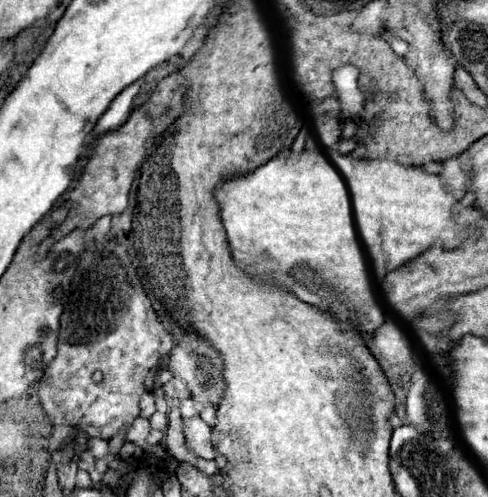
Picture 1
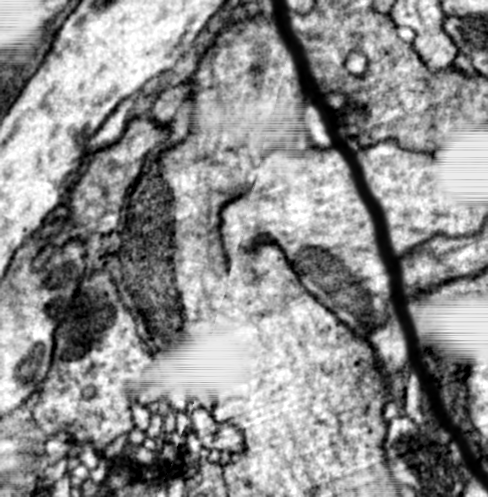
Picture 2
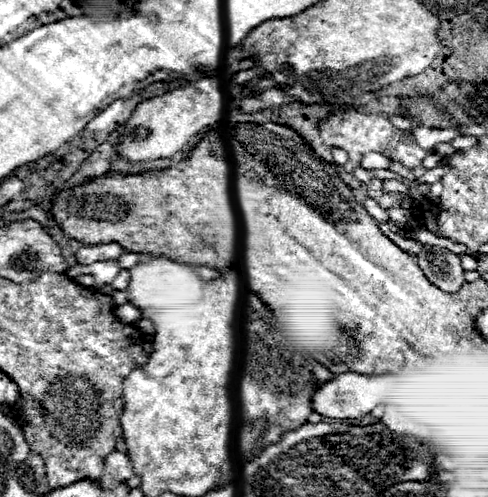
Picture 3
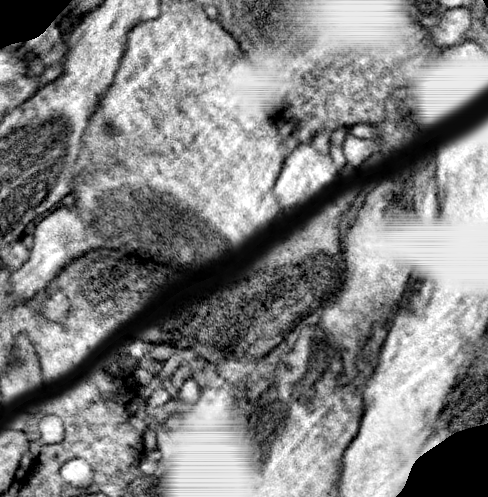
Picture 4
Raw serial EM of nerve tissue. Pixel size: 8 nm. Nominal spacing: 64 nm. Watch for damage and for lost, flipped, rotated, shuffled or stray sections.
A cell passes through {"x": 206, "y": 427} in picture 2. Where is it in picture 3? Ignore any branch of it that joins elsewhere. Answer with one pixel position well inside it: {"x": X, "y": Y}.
{"x": 442, "y": 268}

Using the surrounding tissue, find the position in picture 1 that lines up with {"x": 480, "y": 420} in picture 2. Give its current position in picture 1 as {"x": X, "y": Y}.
{"x": 475, "y": 435}

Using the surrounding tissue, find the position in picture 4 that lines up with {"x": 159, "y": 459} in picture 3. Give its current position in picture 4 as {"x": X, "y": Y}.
{"x": 183, "y": 36}

